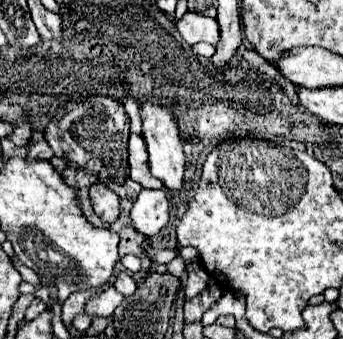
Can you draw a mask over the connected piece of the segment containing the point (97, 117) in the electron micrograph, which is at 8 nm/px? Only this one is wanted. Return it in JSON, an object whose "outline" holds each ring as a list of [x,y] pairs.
{"outline":[[[88,95],[82,97],[82,101],[68,103],[64,109],[58,109],[58,113],[48,121],[44,129],[44,139],[54,149],[54,155],[64,157],[68,165],[76,165],[90,175],[94,175],[100,183],[104,183],[108,189],[112,189],[120,197],[120,215],[114,223],[108,223],[106,227],[116,231],[120,237],[118,252],[120,257],[124,255],[136,255],[142,261],[142,269],[138,273],[132,273],[132,277],[140,283],[148,277],[150,271],[150,259],[140,247],[140,243],[146,239],[138,231],[132,229],[128,215],[130,209],[142,191],[138,183],[132,183],[128,175],[128,135],[130,135],[130,117],[126,115],[126,109],[120,101],[110,99],[106,95]]]}

